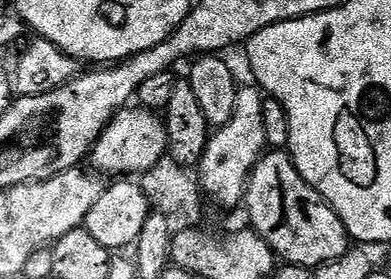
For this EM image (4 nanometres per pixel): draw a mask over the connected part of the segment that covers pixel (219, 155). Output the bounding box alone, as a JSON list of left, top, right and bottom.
[199,85,267,208]

